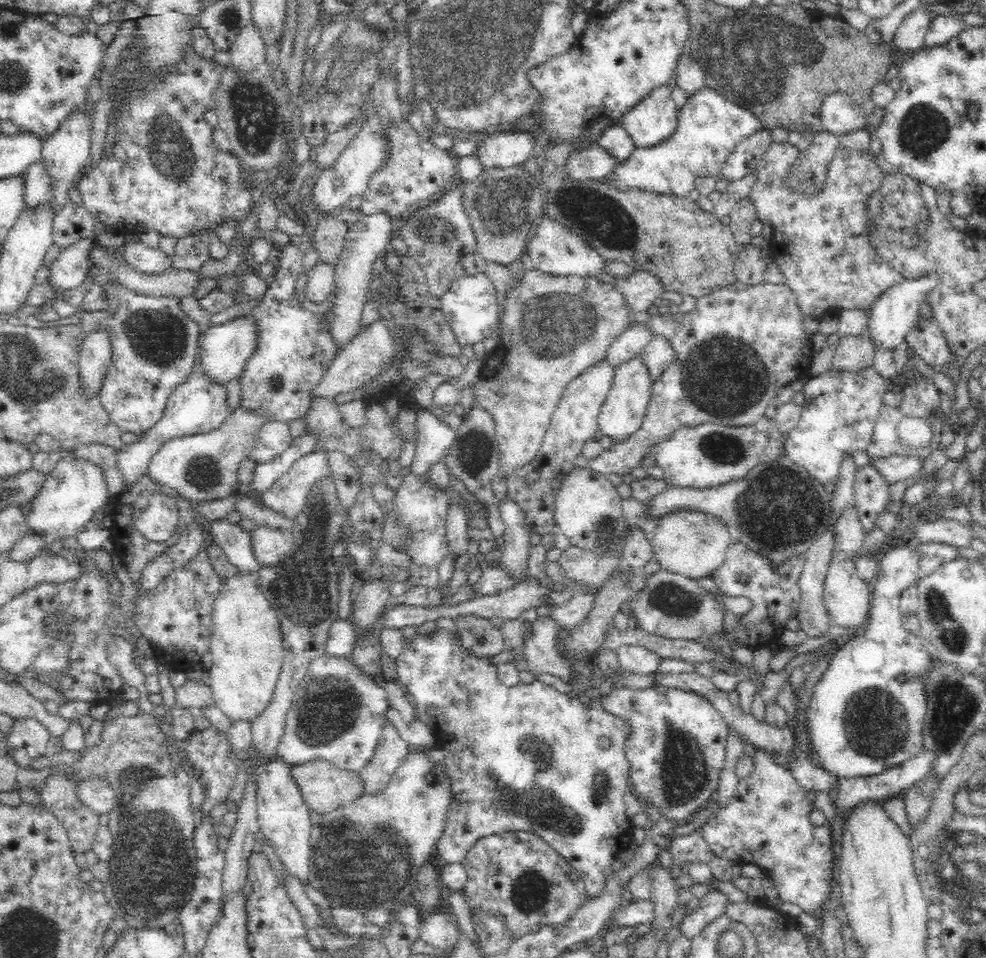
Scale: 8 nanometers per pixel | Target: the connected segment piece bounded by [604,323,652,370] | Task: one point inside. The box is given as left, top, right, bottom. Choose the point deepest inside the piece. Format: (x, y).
(630, 343)

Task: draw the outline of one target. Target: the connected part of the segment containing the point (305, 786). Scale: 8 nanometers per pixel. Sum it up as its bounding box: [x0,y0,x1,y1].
[290,758,365,815]

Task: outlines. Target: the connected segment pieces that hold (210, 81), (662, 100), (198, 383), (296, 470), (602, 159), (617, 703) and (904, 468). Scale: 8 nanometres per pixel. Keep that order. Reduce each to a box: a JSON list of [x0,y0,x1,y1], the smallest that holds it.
[[78,32,256,238],[623,86,679,149],[102,363,228,530],[261,451,327,519],[569,145,620,178],[598,684,729,827],[866,454,921,486]]

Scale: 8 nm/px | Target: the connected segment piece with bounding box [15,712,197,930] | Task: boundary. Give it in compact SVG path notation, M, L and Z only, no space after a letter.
M139 712L135 716L102 717L102 732L98 742L87 743L80 750L80 758L72 764L56 764L42 769L22 768L17 770L17 788L27 787L36 792L38 805L41 804L39 782L47 778L62 776L70 783L86 783L87 780L100 779L112 789L112 812L105 824L113 839L112 855L109 865L110 876L102 891L114 910L115 916L124 918L128 928L136 930L164 929L172 924L191 901L194 876L197 872L197 855L193 842L195 824L191 812L190 786L192 778L168 753L154 714Z

